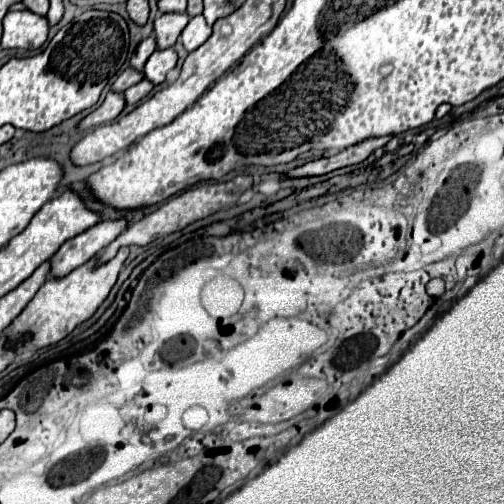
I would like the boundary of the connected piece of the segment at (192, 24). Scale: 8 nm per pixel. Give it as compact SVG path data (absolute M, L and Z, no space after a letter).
M194 16L188 22L188 26L182 30L182 36L180 38L182 38L184 48L188 52L192 52L192 50L196 50L198 46L202 46L210 38L210 32L212 32L212 28L206 24L204 16Z

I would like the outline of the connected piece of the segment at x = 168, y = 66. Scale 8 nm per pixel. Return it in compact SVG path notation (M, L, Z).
M166 48L166 50L156 50L146 66L144 66L144 76L152 82L152 84L162 84L166 80L166 72L172 70L176 66L176 52L174 48Z

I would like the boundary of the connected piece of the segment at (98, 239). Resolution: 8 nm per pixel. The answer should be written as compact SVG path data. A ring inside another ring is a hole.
M110 220L88 228L86 232L74 236L64 242L60 250L50 258L50 274L48 278L64 278L70 270L86 264L86 260L94 258L102 248L106 248L122 230L126 228L126 220Z

